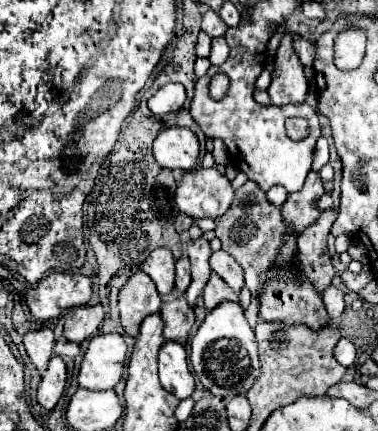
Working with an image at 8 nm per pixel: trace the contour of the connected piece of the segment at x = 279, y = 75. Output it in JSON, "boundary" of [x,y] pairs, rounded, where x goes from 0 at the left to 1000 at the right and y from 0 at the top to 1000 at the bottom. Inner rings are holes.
{"boundary":[[[780,74],[754,79],[728,125],[728,162],[717,172],[722,186],[706,209],[728,246],[807,237],[807,223],[812,223],[817,200],[802,167],[802,148],[775,107],[780,84],[786,84]]]}

